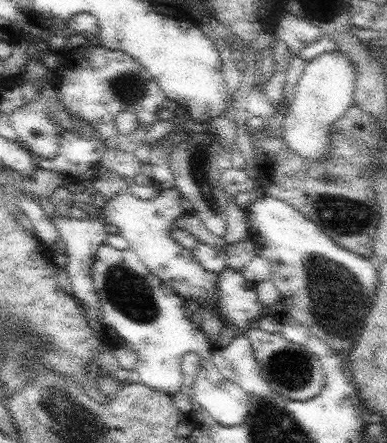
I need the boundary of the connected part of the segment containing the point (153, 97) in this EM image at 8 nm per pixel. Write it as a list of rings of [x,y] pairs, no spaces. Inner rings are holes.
[[[89,45],[56,52],[61,55],[61,63],[55,69],[55,82],[65,111],[97,128],[99,138],[105,142],[107,150],[135,152],[145,143],[146,133],[159,121],[159,111],[167,100],[151,72],[128,53],[105,49],[103,46]],[[121,111],[137,115],[139,127],[130,135],[121,135],[116,129],[115,119]]]

